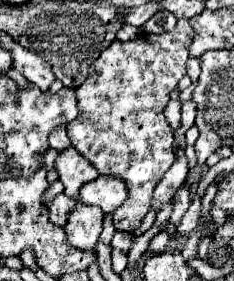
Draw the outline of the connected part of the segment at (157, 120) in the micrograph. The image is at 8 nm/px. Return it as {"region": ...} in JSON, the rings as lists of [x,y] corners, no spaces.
{"region":[[[180,18],[172,32],[140,34],[138,38],[134,38],[130,42],[114,40],[112,46],[108,46],[98,56],[98,60],[94,60],[86,82],[80,88],[76,88],[80,116],[66,126],[72,146],[86,160],[90,160],[92,166],[100,174],[118,176],[124,180],[124,184],[128,188],[128,200],[118,210],[114,210],[116,230],[132,232],[140,226],[142,218],[150,210],[150,202],[152,202],[152,194],[154,194],[156,184],[162,180],[164,172],[176,160],[174,150],[172,150],[174,132],[164,118],[164,108],[170,100],[170,92],[176,88],[178,80],[186,74],[186,60],[188,60],[188,48],[192,42],[192,36],[194,36],[194,28],[190,26],[190,20]]]}

